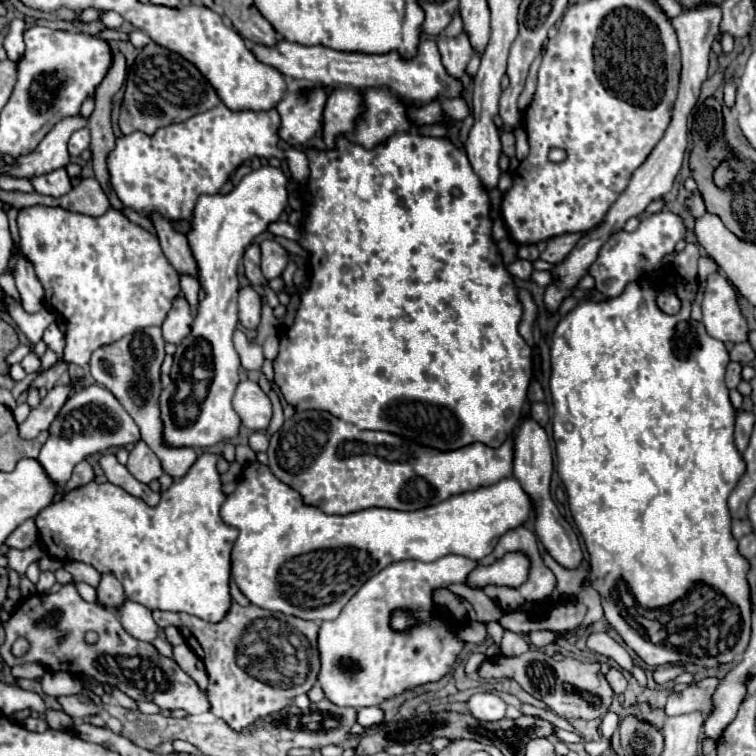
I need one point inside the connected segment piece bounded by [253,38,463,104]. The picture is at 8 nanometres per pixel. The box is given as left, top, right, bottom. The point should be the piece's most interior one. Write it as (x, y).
(423, 79)

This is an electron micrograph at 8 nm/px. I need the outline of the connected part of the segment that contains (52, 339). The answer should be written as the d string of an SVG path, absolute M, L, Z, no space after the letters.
M51 324L51 326L45 330L43 342L47 344L49 350L53 350L53 352L57 354L57 360L61 360L63 348L65 348L65 336L63 336L63 332L57 328L57 324Z

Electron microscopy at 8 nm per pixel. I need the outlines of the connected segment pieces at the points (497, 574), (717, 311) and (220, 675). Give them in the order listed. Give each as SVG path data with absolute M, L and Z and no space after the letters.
M507 554L503 560L491 564L491 566L479 566L469 576L471 588L481 588L487 584L499 584L499 586L511 586L517 588L527 580L529 572L529 560L523 554Z
M719 272L707 280L705 294L705 330L709 336L721 342L745 342L747 340L747 320L737 306L737 294L733 284Z
M233 602L231 612L227 612L219 624L189 614L161 610L153 612L153 620L159 628L177 626L181 630L185 642L203 660L209 674L207 690L211 712L235 730L245 730L257 718L265 718L291 706L295 696L305 694L317 682L317 622L269 612L255 604L243 608L237 602Z

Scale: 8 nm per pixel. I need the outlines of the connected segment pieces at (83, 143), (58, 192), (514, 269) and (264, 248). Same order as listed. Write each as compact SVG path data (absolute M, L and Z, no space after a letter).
M87 128L75 130L69 138L69 154L79 156L85 148L89 148L89 130Z
M51 172L47 176L37 176L33 180L33 188L39 194L47 194L53 198L61 198L71 190L71 180L67 176L67 172Z
M515 260L513 264L509 264L507 270L509 270L513 276L517 276L517 278L529 280L529 276L531 276L531 272L533 272L533 266L531 266L531 262L527 262L527 260Z
M263 240L261 242L261 254L263 254L261 256L263 276L267 280L281 276L285 266L287 266L287 260L289 260L287 250L279 242L275 242L275 240Z

